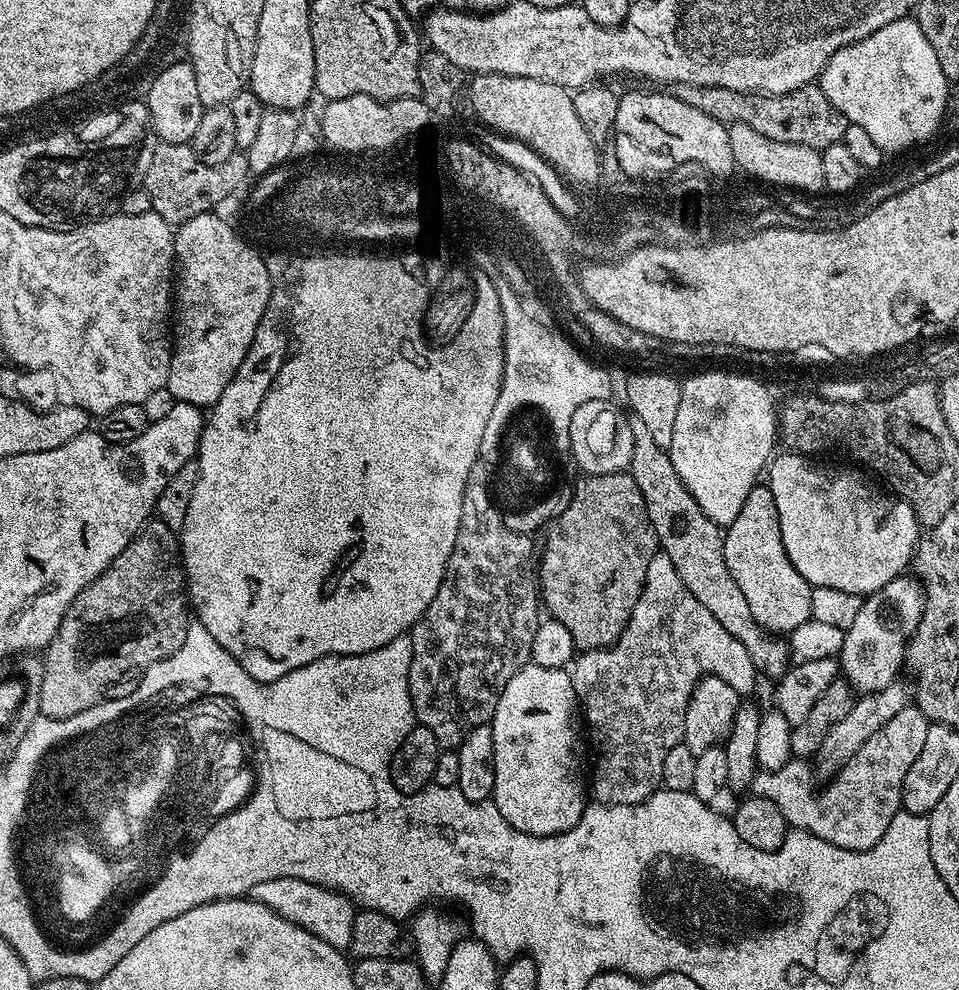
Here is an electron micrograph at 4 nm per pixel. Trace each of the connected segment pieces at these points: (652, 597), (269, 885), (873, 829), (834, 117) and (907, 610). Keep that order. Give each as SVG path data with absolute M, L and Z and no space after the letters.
M661 550L657 551L654 558L650 558L650 570L646 570L644 589L634 606L632 617L623 634L609 648L594 648L581 651L573 659L570 671L572 674L572 685L576 691L579 707L582 709L582 720L586 725L586 732L590 737L591 747L592 744L596 747L596 765L593 768L591 765L590 768L590 792L591 795L593 792L596 795L593 797L602 804L637 804L653 796L662 784L662 762L666 762L666 754L670 754L670 750L674 750L674 746L678 746L680 743L684 743L691 752L695 753L723 745L724 739L728 737L732 729L734 714L742 702L742 696L739 696L736 692L754 691L756 678L758 678L757 668L754 662L751 661L751 656L747 653L746 647L722 626L722 622L718 622L718 619L714 618L710 610L702 606L701 602L698 602L698 598L683 584L678 570L675 569L674 562Z
M270 878L270 882L258 882L258 886L252 888L250 899L274 910L274 914L286 918L286 922L302 926L302 930L322 938L322 942L330 942L330 946L341 950L350 946L358 908L349 896L343 896L332 888L302 882L302 878Z
M909 706L898 710L886 726L882 726L858 750L858 754L844 763L843 768L827 781L824 793L819 796L816 793L817 781L814 779L814 768L807 759L793 758L773 772L757 771L756 777L752 780L750 789L751 795L770 798L778 810L782 810L782 818L786 818L789 829L801 832L813 832L822 842L830 842L842 850L854 850L865 852L870 846L874 846L886 834L890 822L901 811L902 805L902 782L906 782L906 770L914 766L914 758L918 758L922 746L926 742L926 730L929 720L920 713L919 708Z
M815 83L805 88L794 90L781 96L767 96L764 92L739 92L726 90L722 86L694 86L693 84L673 84L671 95L677 96L686 106L694 106L694 110L702 110L702 114L710 114L725 126L741 124L758 130L765 138L774 138L774 142L790 142L798 146L806 146L823 150L831 144L841 143L848 129L848 120L837 110L830 98Z
M908 574L894 577L871 596L863 597L861 610L844 633L838 668L843 679L857 693L877 692L897 683L896 676L906 662L908 640L918 626L924 609L924 590L920 581Z

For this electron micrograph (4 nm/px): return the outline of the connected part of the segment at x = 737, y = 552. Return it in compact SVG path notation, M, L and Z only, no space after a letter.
M757 486L746 494L746 502L742 502L742 510L738 510L738 518L727 525L723 533L725 562L729 568L730 578L741 588L746 596L747 605L753 618L764 631L773 634L791 634L795 628L802 626L802 622L812 619L811 594L812 585L792 565L786 552L786 546L780 533L780 515L776 513L776 500L767 486Z

